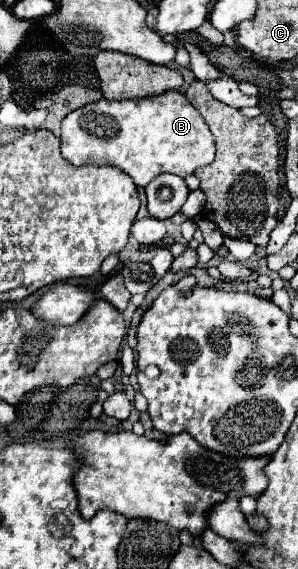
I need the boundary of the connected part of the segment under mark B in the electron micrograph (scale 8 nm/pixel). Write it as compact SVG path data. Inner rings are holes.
M168 91L164 95L142 97L142 99L124 99L124 101L108 101L100 99L96 103L84 105L62 119L62 141L60 141L62 157L74 165L112 165L122 169L132 177L136 187L146 187L154 177L162 173L174 173L180 177L192 175L198 167L210 165L214 161L214 137L202 119L202 115L190 105L190 101L180 91Z

